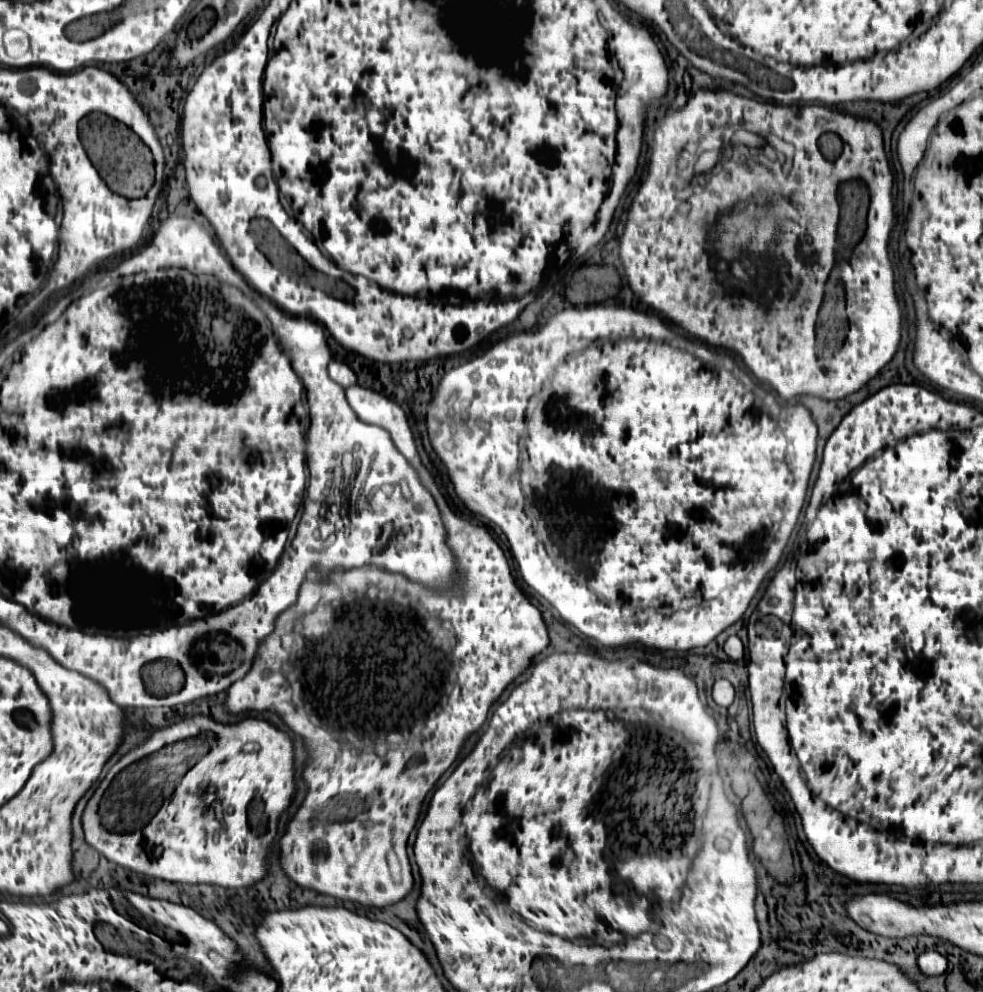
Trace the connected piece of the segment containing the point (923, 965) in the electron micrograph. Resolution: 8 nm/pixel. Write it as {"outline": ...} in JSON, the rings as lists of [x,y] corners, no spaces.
{"outline":[[[927,950],[927,952],[921,952],[919,958],[917,958],[917,964],[921,968],[921,972],[925,974],[943,974],[947,970],[947,958],[941,956],[939,952],[933,952],[933,950]]]}

